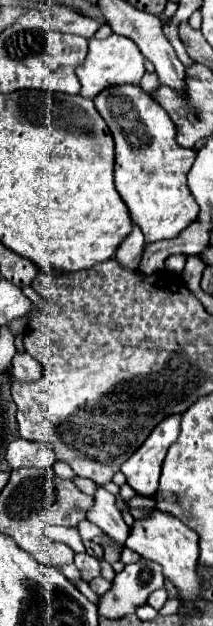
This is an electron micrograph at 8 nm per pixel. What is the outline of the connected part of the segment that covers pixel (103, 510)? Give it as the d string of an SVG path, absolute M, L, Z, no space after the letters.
M101 486L97 488L95 504L89 510L89 520L97 524L113 542L125 546L125 538L129 536L129 526L125 524L121 512L115 506L115 496Z

